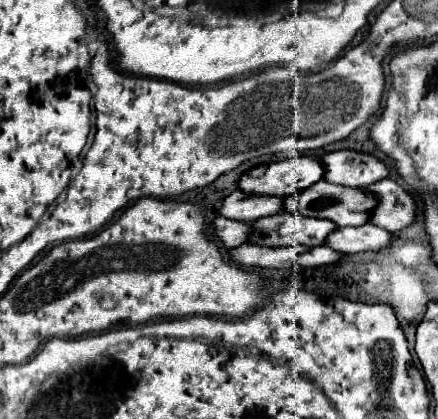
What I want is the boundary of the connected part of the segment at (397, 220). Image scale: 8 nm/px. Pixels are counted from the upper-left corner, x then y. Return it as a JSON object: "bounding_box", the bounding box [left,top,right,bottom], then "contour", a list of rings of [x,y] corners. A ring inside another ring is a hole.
{"bounding_box":[364,178,414,232],"contour":[[[384,178],[366,186],[364,192],[372,194],[378,200],[376,208],[368,218],[370,224],[380,226],[388,232],[396,232],[406,228],[414,220],[414,200],[394,180]]]}

